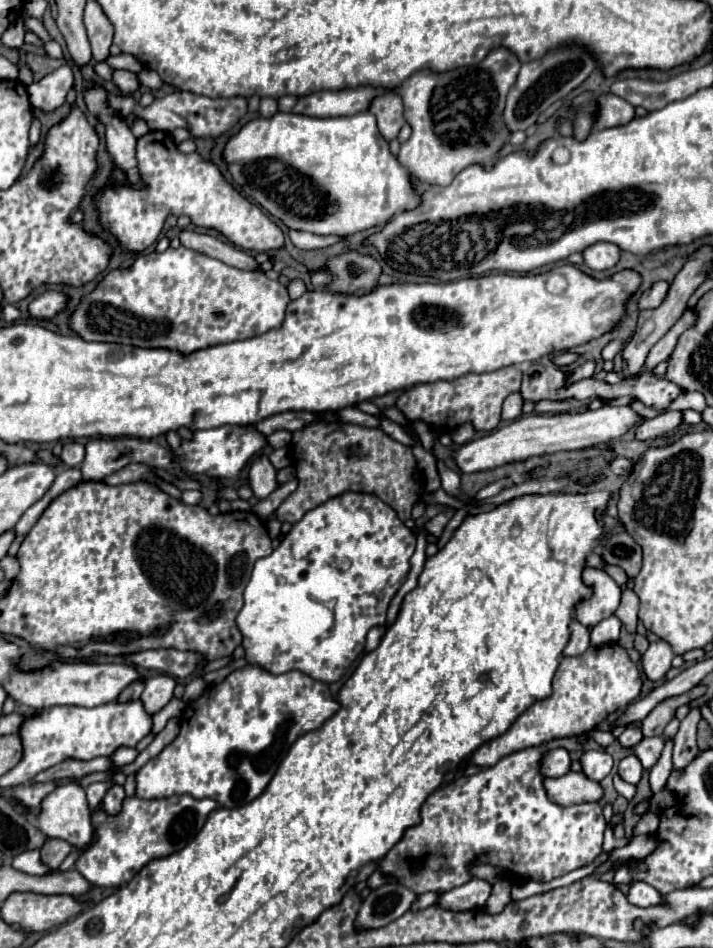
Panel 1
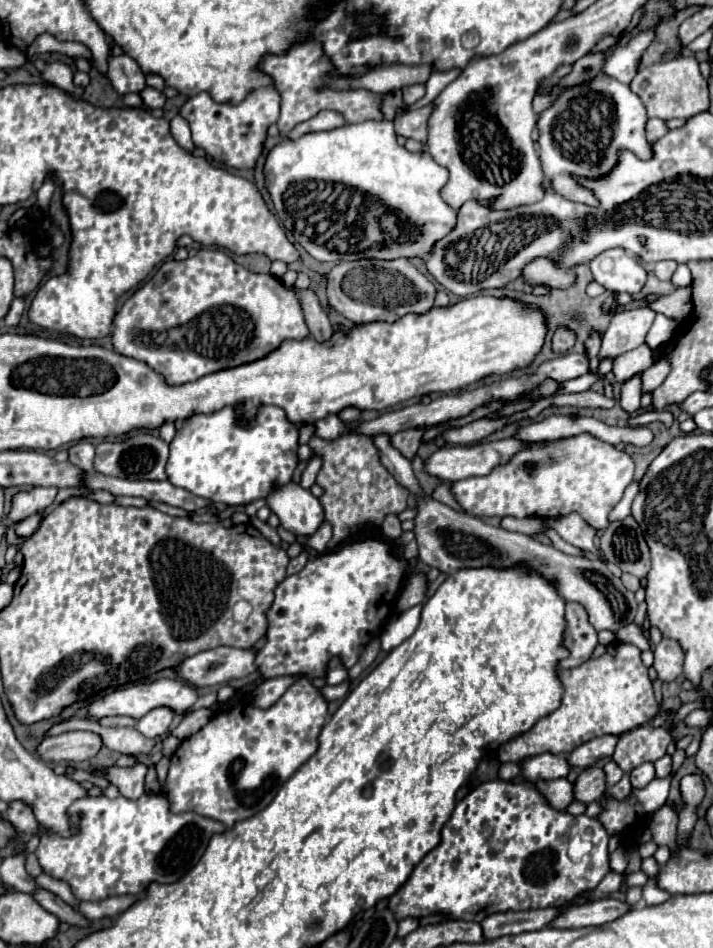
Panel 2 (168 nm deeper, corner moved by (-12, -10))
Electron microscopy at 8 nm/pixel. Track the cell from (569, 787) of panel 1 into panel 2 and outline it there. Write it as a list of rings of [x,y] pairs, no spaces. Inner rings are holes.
[[[557,778],[557,780],[539,780],[537,782],[539,792],[547,798],[547,802],[557,808],[565,810],[571,802],[575,802],[575,788],[569,780]]]

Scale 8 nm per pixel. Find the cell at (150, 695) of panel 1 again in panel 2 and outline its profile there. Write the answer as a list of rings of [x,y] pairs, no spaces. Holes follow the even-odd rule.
[[[159,706],[155,710],[151,710],[149,714],[145,714],[139,722],[137,722],[137,730],[147,736],[147,738],[155,738],[161,736],[169,730],[171,722],[175,718],[175,712],[167,706]]]

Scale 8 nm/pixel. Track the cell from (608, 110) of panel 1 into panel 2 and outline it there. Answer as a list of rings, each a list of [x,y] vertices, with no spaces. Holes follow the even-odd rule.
[[[649,118],[647,120],[647,140],[649,142],[661,138],[665,132],[667,132],[667,128],[665,128],[663,120],[659,120],[659,118]]]

